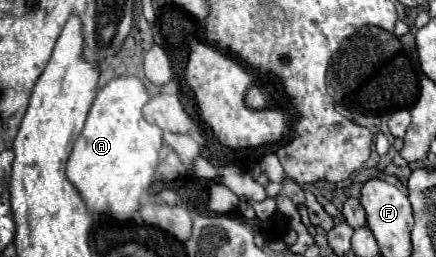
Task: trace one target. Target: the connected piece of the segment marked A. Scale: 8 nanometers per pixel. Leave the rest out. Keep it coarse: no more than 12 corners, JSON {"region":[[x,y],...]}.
{"region":[[113,63],[67,161],[91,213],[131,219],[159,151],[191,170],[202,140],[143,119],[149,93]]}

